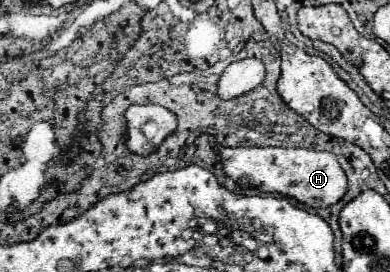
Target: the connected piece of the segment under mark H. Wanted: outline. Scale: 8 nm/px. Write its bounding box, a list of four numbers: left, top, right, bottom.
[221,148,347,208]

